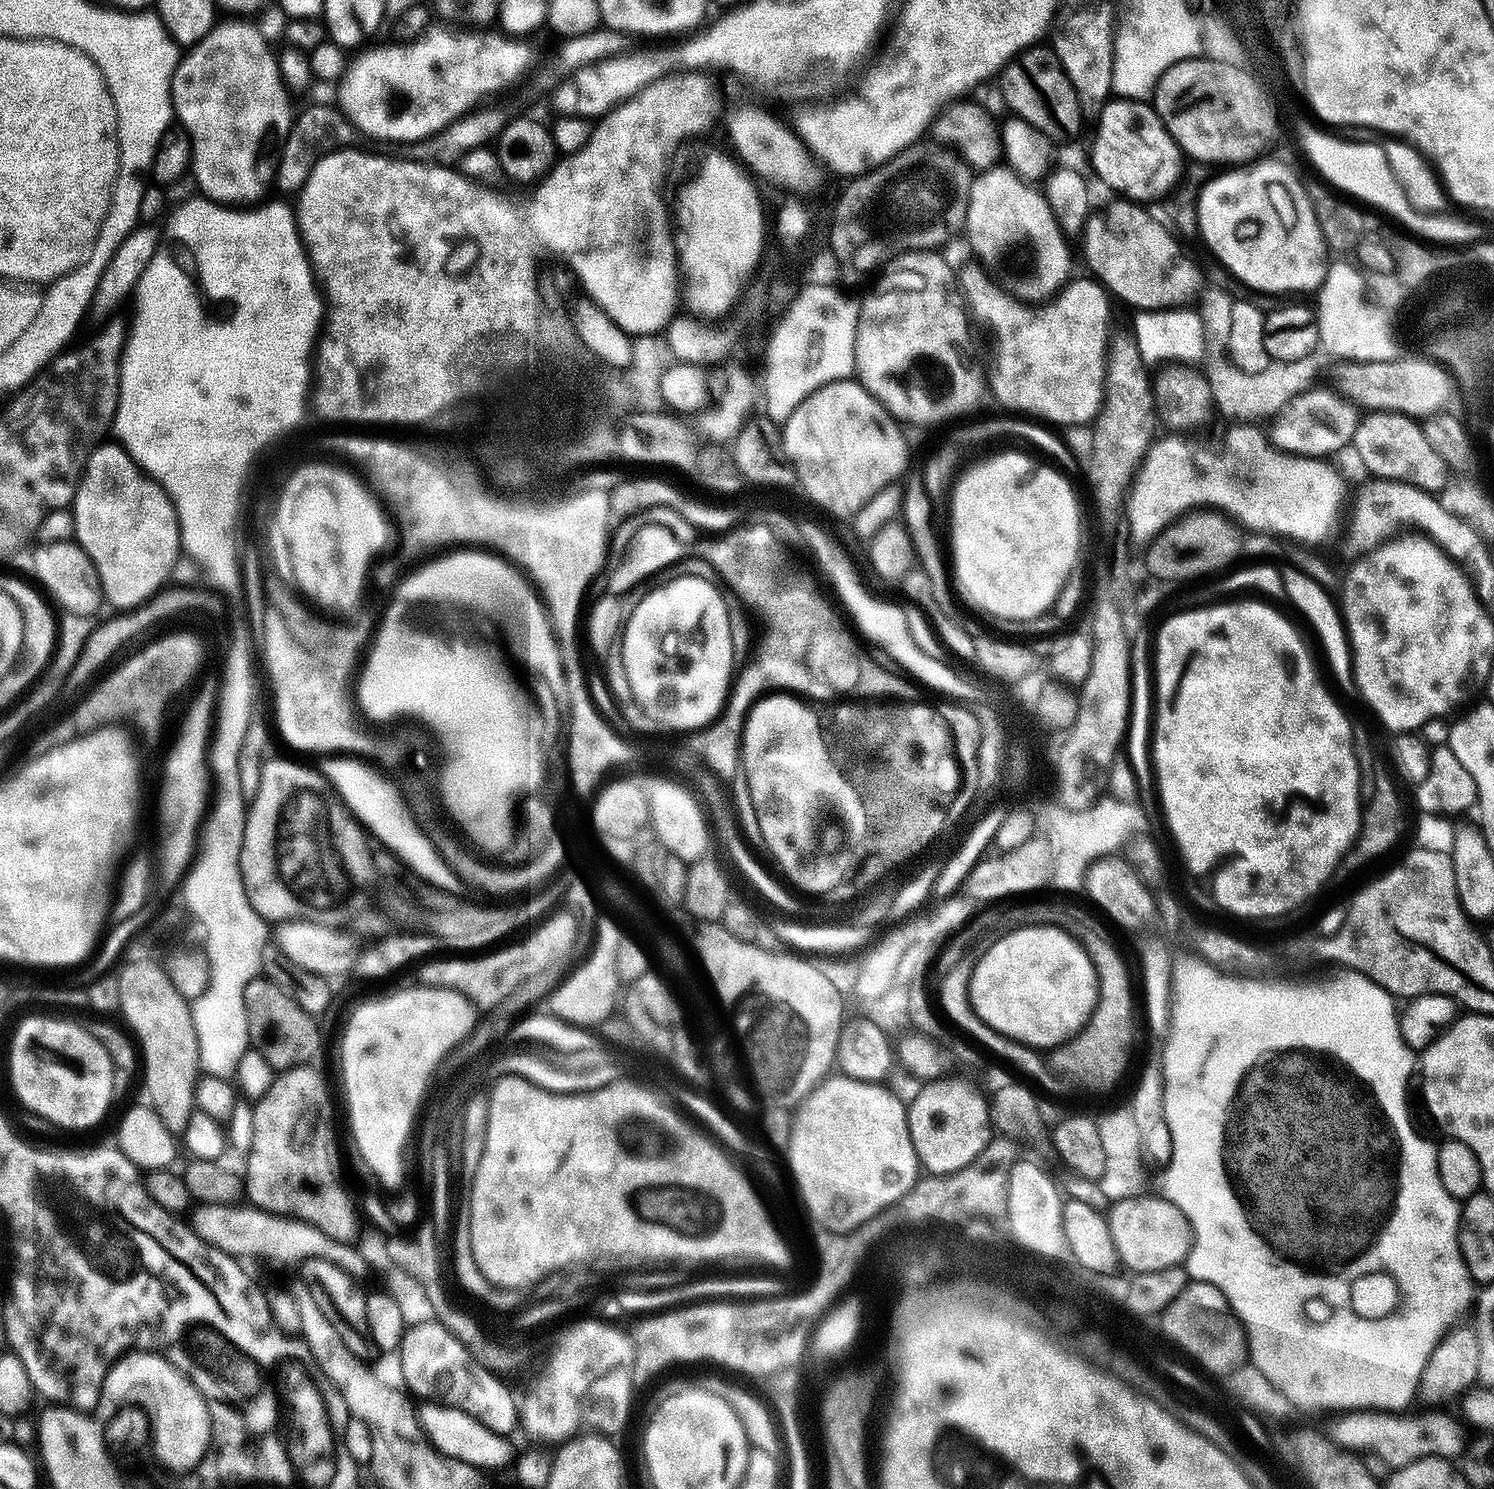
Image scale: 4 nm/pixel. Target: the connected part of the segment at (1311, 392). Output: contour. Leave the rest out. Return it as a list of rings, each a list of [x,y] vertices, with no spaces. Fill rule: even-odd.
[[[1313,386],[1298,393],[1271,421],[1270,439],[1281,452],[1291,452],[1293,456],[1331,457],[1331,452],[1340,452],[1351,445],[1354,430],[1360,425],[1361,413],[1357,405],[1345,398],[1339,391],[1327,392]]]

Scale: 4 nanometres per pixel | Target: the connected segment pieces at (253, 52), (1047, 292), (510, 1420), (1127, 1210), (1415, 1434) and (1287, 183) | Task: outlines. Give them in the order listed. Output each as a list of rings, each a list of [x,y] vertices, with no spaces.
[[[224,18],[213,24],[206,34],[206,38],[202,38],[198,43],[191,45],[181,55],[180,65],[176,67],[172,75],[172,111],[179,127],[186,130],[186,134],[192,143],[191,179],[196,179],[196,184],[200,187],[197,189],[208,199],[225,206],[256,206],[267,197],[264,195],[267,194],[268,187],[270,189],[273,187],[276,178],[276,167],[280,165],[280,149],[284,139],[290,134],[294,119],[294,111],[292,112],[293,97],[290,95],[288,87],[284,85],[277,53],[275,51],[272,53],[272,48],[268,45],[267,38],[248,20],[251,19]]]
[[[1007,166],[981,171],[973,179],[964,228],[973,253],[977,257],[980,255],[981,261],[991,258],[992,244],[996,248],[1028,244],[1029,250],[1032,251],[1032,264],[1016,264],[1008,272],[1009,278],[1013,280],[1011,291],[1020,293],[1024,284],[1024,296],[1027,301],[1043,302],[1049,299],[1059,292],[1069,279],[1068,267],[1072,264],[1071,258],[1068,257],[1069,241],[1061,232],[1047,198],[1039,187],[1023,180]]]
[[[428,1318],[413,1328],[412,1325],[405,1327],[399,1356],[400,1372],[404,1375],[403,1387],[413,1397],[421,1396],[419,1399],[424,1402],[454,1406],[454,1410],[462,1410],[478,1418],[482,1426],[494,1430],[494,1434],[499,1436],[511,1437],[512,1431],[518,1428],[517,1397],[512,1397],[511,1390],[503,1384],[505,1381],[499,1375],[476,1365],[466,1347],[437,1319]]]
[[[1148,1195],[1115,1201],[1106,1212],[1110,1238],[1114,1238],[1119,1263],[1123,1267],[1125,1264],[1132,1268],[1133,1273],[1166,1270],[1183,1265],[1188,1259],[1188,1251],[1194,1239],[1192,1223],[1178,1206],[1164,1199],[1163,1195]]]
[[[1352,1410],[1341,1415],[1344,1417],[1330,1429],[1330,1435],[1341,1448],[1346,1448],[1349,1452],[1357,1454],[1373,1452],[1382,1463],[1389,1464],[1389,1469],[1392,1470],[1405,1468],[1408,1464],[1413,1464],[1416,1460],[1421,1460],[1427,1456],[1441,1458],[1459,1458],[1463,1456],[1466,1447],[1466,1439],[1464,1440],[1465,1425],[1459,1419],[1456,1421],[1454,1417],[1447,1416],[1444,1410],[1424,1411],[1428,1412],[1422,1413],[1421,1416],[1404,1416],[1408,1414],[1397,1414],[1392,1410]]]
[[[1268,159],[1221,171],[1224,172],[1221,176],[1216,174],[1206,181],[1194,205],[1200,236],[1205,246],[1216,255],[1217,262],[1234,279],[1241,280],[1256,292],[1315,293],[1328,273],[1330,249],[1322,238],[1318,218],[1312,209],[1312,196],[1292,173],[1290,165]]]

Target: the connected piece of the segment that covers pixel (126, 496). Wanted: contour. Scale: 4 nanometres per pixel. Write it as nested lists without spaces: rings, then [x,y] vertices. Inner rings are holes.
[[[102,442],[90,454],[70,511],[76,527],[75,543],[86,550],[98,570],[103,599],[107,603],[109,600],[116,610],[129,610],[151,599],[169,583],[172,567],[182,555],[180,524],[176,521],[177,511],[172,499],[164,489],[131,460],[119,443],[108,443]]]

